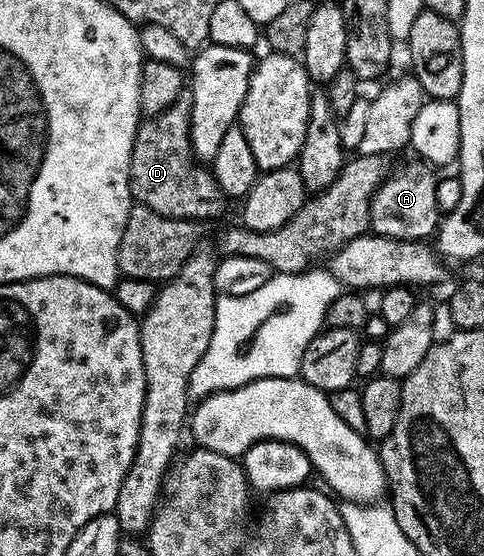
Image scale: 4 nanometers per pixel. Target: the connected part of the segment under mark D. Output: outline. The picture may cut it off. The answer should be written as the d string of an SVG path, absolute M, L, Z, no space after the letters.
M182 92L175 100L175 104L171 104L171 108L167 108L162 114L146 117L138 125L137 136L132 139L129 151L129 192L134 203L151 208L168 218L188 218L190 220L217 218L224 212L227 199L225 193L219 188L219 184L213 179L212 173L208 169L200 170L196 166L198 163L195 161L189 135L192 107L192 93Z

